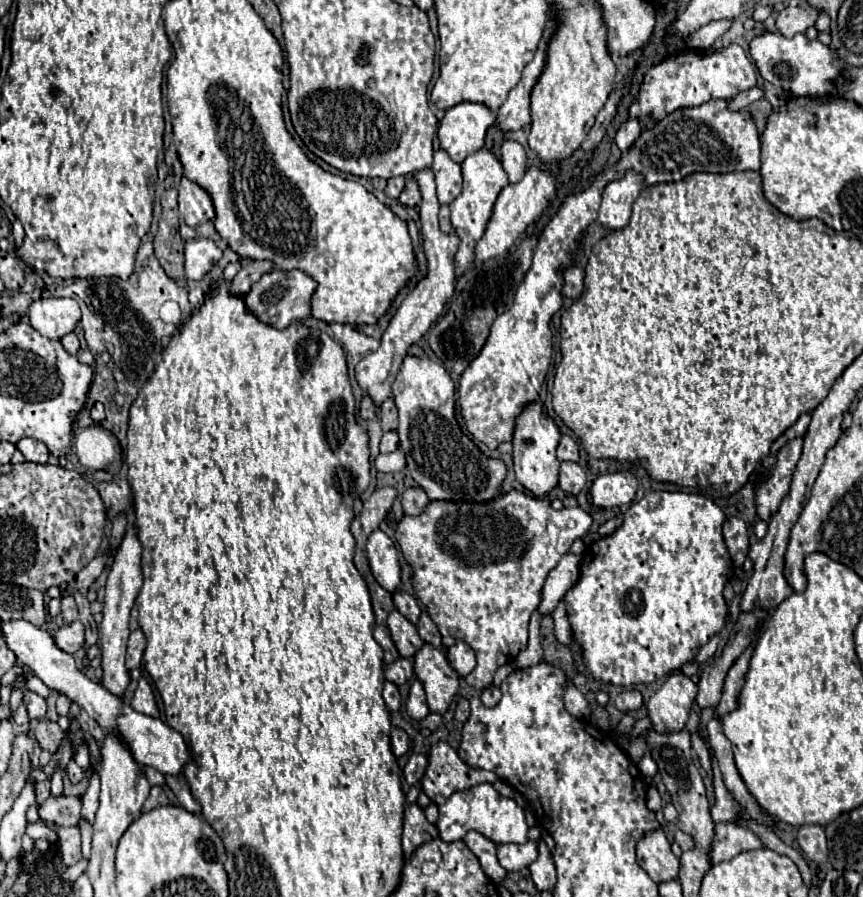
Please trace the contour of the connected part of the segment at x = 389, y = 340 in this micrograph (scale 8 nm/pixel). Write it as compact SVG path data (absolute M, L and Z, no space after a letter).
M432 168L416 170L416 174L410 174L410 178L414 178L418 182L420 194L422 194L418 214L420 214L420 234L422 234L424 254L426 254L426 274L416 282L416 286L412 286L406 300L400 304L396 314L390 318L388 328L382 334L378 350L366 354L356 364L356 382L372 398L376 408L380 408L382 402L392 394L392 382L394 382L394 378L396 378L396 374L402 366L404 356L408 354L408 348L412 344L416 344L426 334L430 324L442 312L444 302L454 294L454 284L456 284L454 252L458 248L458 238L454 234L444 234L438 228L438 208L440 208L440 204L438 204L438 198L436 198L436 184L434 184Z

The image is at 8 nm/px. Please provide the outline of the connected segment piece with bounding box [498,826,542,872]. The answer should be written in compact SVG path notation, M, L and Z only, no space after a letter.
M538 826L528 830L528 842L524 844L500 844L498 846L498 860L502 868L508 872L528 868L538 858L538 844L542 840L542 832Z

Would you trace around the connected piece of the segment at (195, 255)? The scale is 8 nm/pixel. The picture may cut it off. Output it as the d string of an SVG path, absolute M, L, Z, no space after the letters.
M196 238L186 242L186 276L200 282L212 266L222 258L222 250L208 238Z

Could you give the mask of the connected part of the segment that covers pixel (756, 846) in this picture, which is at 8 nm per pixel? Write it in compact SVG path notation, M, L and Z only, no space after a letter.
M718 822L714 826L714 840L710 844L708 856L712 864L718 864L734 858L740 852L760 850L760 848L762 848L762 842L752 830L738 826L734 822Z

